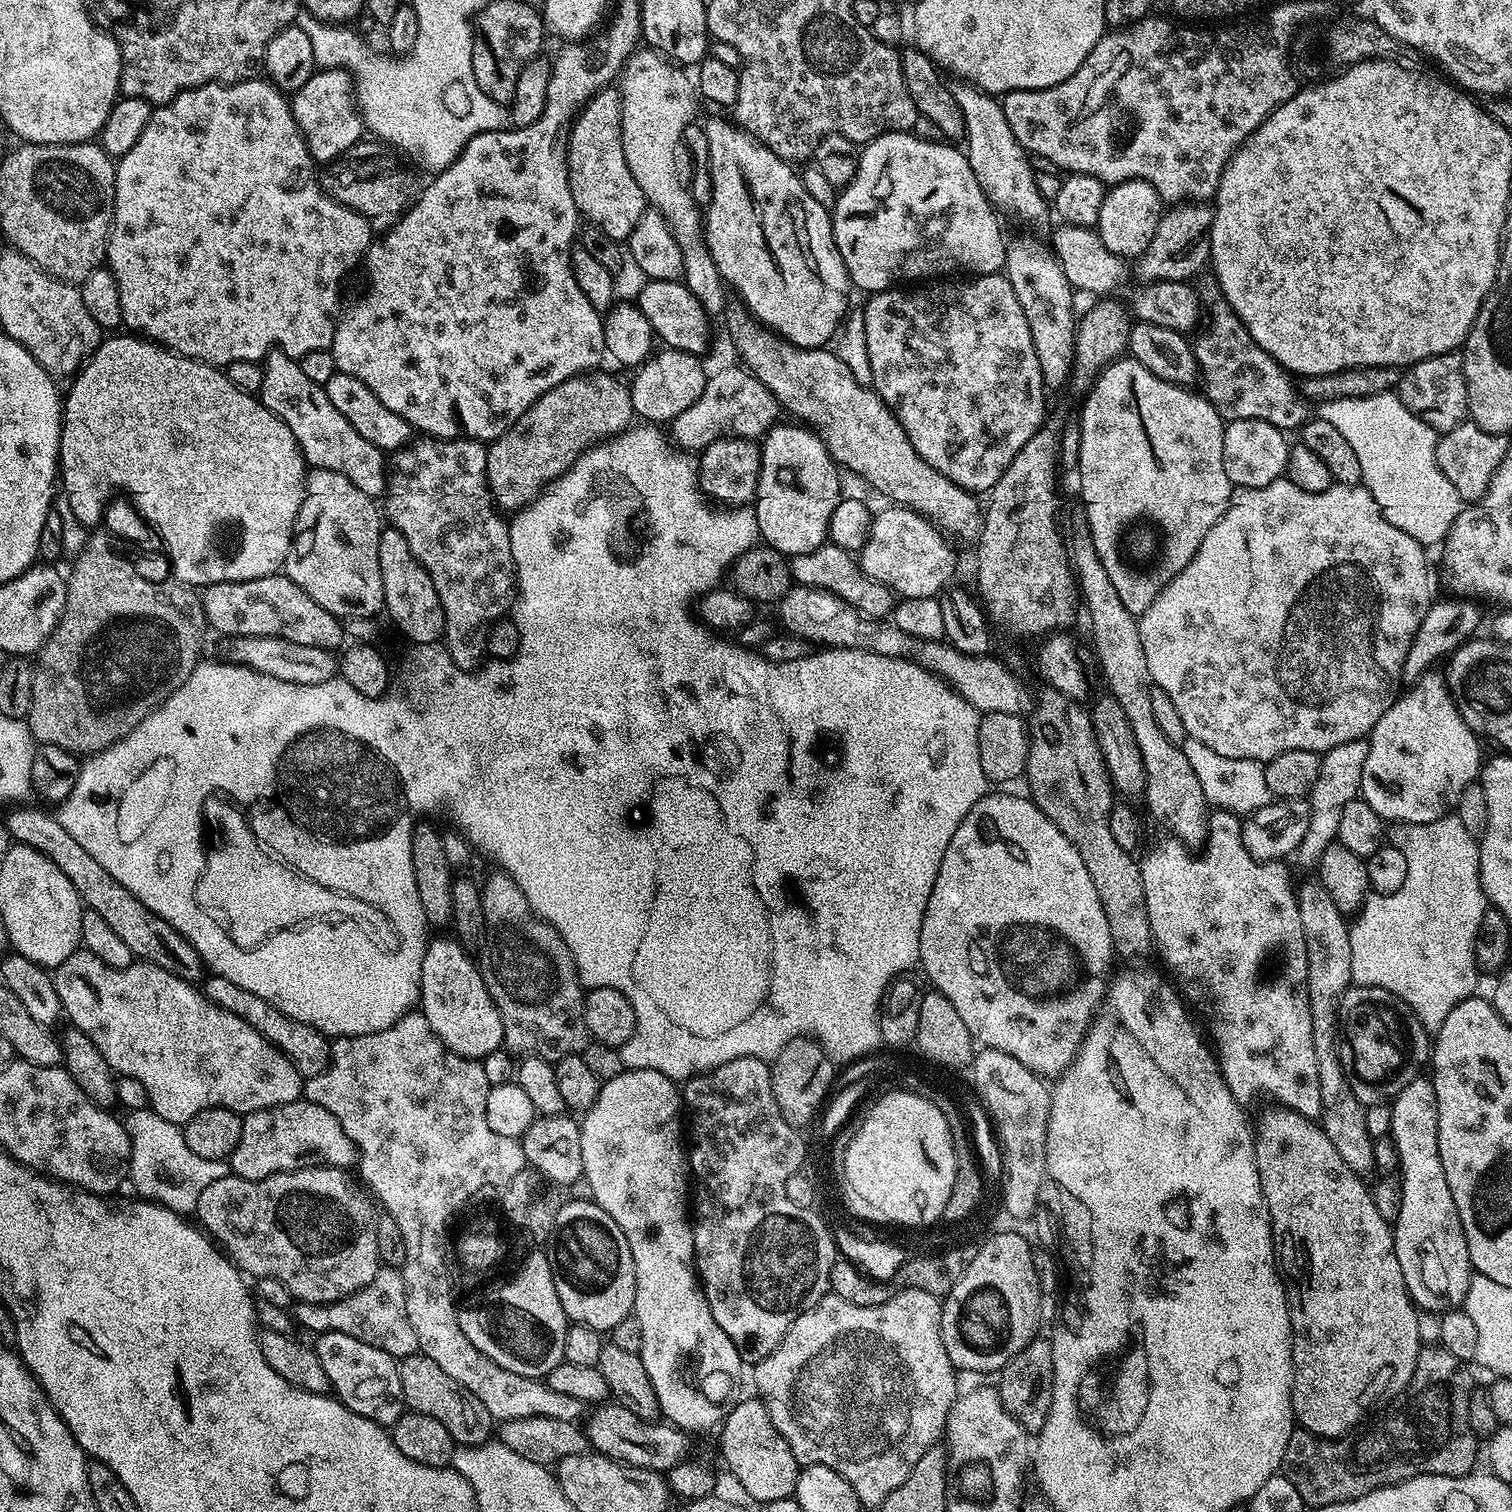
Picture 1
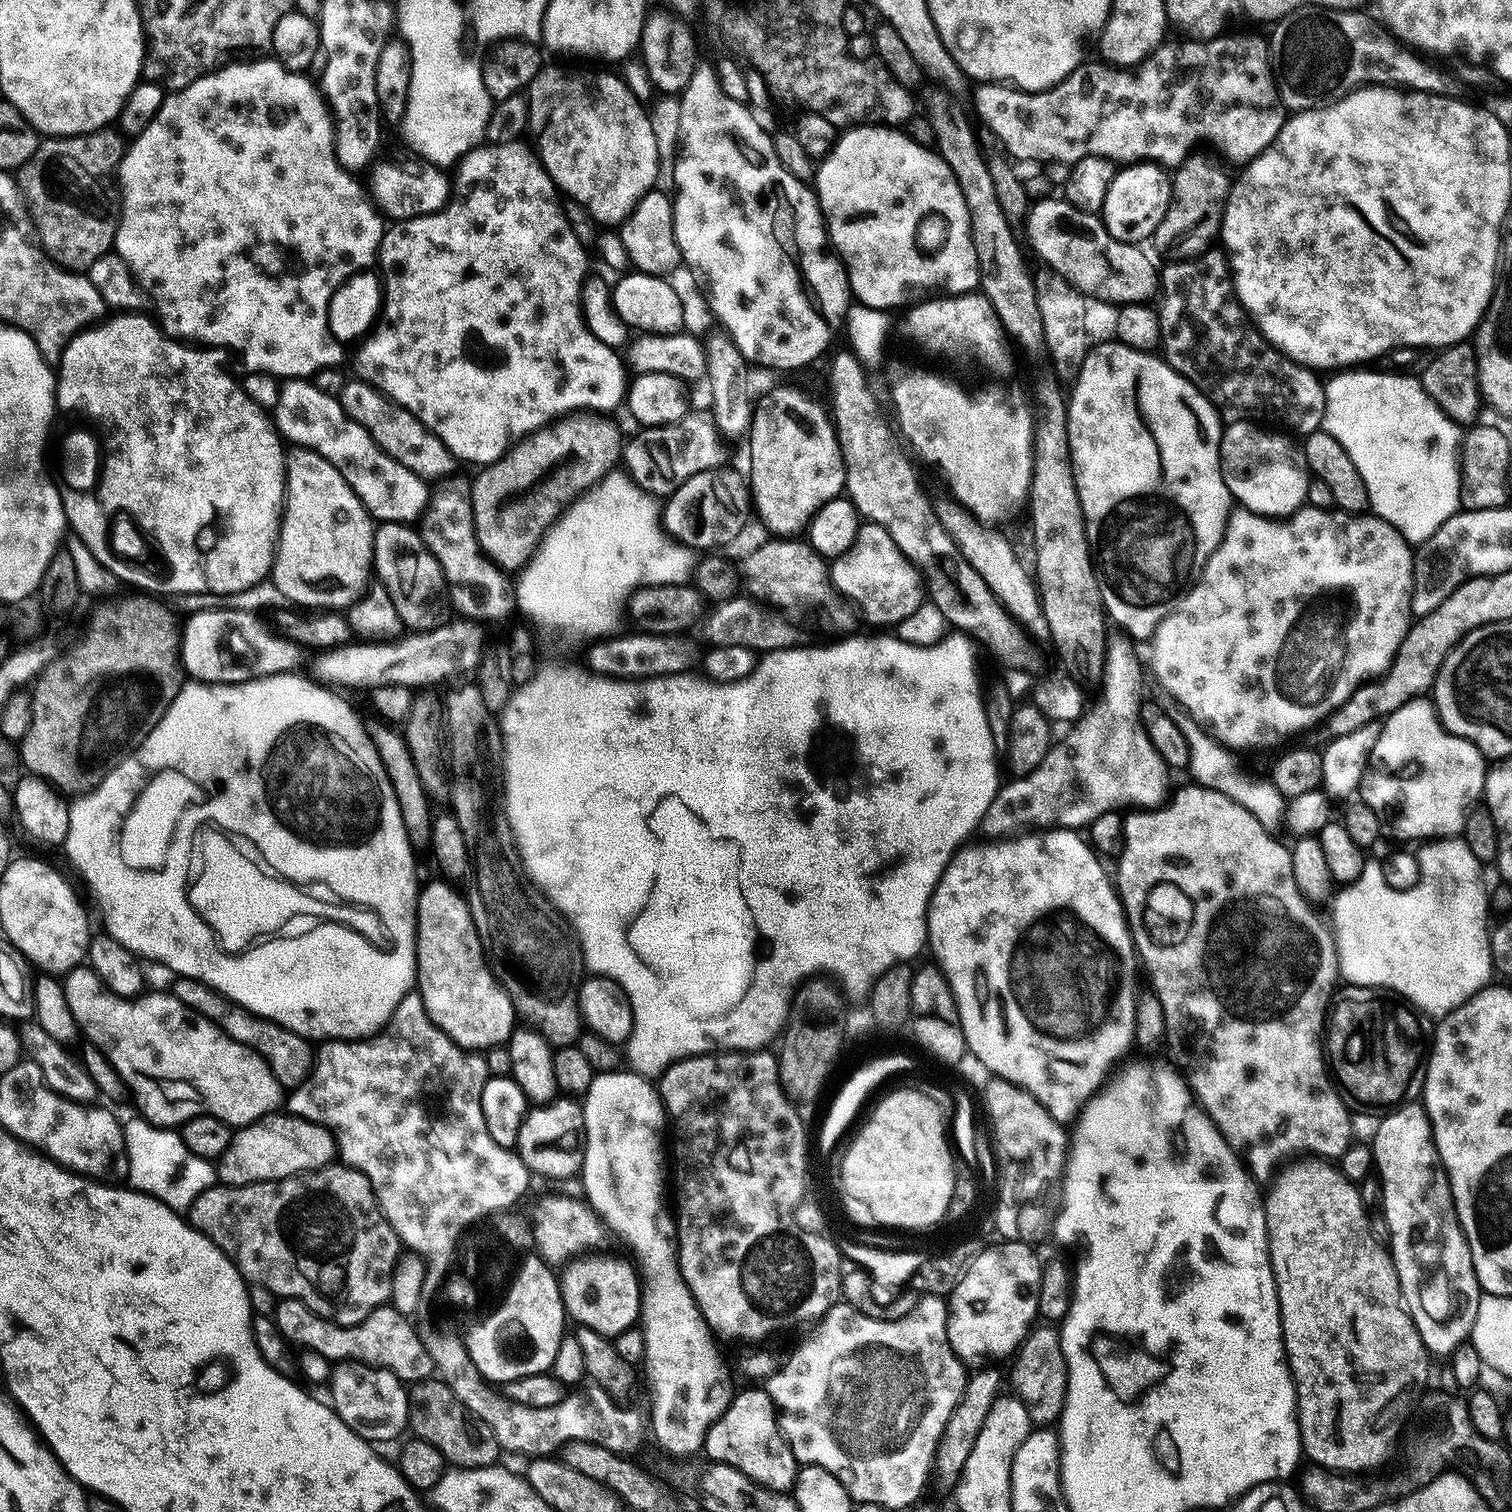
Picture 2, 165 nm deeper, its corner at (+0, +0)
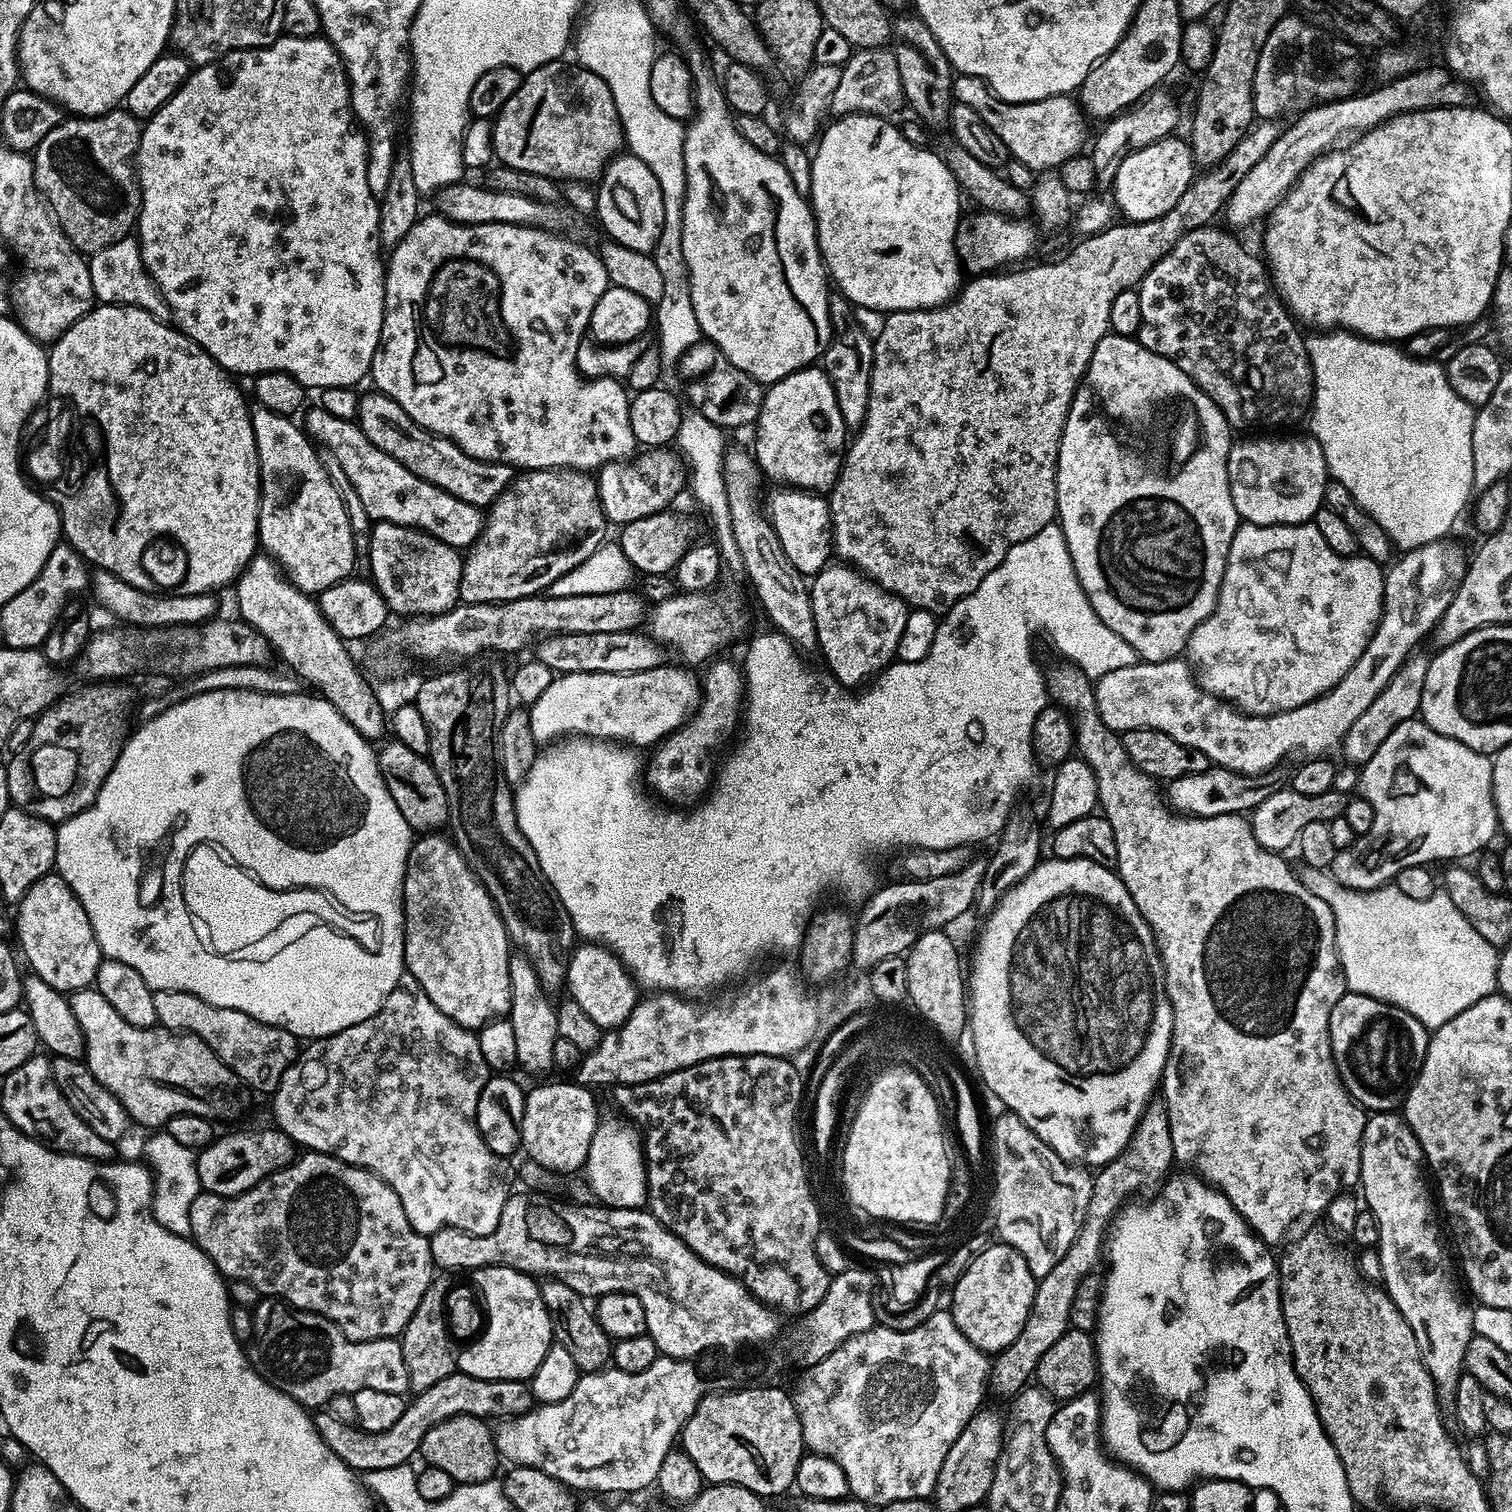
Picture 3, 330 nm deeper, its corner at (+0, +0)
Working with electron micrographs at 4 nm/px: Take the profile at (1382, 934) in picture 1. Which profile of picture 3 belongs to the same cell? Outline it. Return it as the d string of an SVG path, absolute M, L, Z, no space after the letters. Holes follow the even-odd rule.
M1303 862L1297 865L1294 871L1298 882L1302 882L1310 894L1318 894L1318 898L1322 898L1322 902L1326 902L1334 914L1336 953L1340 956L1340 970L1344 974L1347 991L1366 994L1398 1006L1414 1014L1414 1018L1418 1018L1418 1022L1422 1022L1422 1026L1429 1030L1440 1028L1450 1022L1450 1018L1462 1014L1462 1010L1474 1006L1474 1002L1497 991L1500 961L1497 945L1486 942L1486 938L1482 938L1482 934L1478 934L1478 930L1466 922L1462 910L1450 902L1447 892L1437 890L1430 898L1421 900L1406 898L1406 894L1402 894L1402 890L1395 886L1370 888L1363 892L1342 886L1332 877L1331 871Z

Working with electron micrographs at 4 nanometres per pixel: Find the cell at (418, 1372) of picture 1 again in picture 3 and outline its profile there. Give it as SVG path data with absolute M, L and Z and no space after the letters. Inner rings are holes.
M452 1416L448 1420L438 1422L425 1436L420 1443L419 1455L424 1456L425 1465L446 1470L450 1478L456 1484L477 1484L493 1479L496 1473L496 1460L498 1453L496 1451L496 1437L491 1427L487 1428L485 1421L479 1416Z

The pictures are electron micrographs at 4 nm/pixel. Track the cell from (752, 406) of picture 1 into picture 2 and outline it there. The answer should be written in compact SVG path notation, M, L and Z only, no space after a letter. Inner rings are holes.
M689 414L677 424L664 424L660 428L639 429L640 433L622 448L623 463L636 463L631 475L641 481L648 480L649 489L680 485L696 474L721 467L722 437L711 419ZM641 476L641 477L640 477ZM652 487L652 488L651 488Z

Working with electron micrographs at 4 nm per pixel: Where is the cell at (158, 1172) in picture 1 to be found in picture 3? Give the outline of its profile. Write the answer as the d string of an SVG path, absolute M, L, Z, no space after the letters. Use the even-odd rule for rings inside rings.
M165 1130L157 1131L144 1144L143 1163L152 1173L152 1217L166 1230L179 1236L191 1237L190 1202L202 1191L198 1182L196 1152L182 1146Z

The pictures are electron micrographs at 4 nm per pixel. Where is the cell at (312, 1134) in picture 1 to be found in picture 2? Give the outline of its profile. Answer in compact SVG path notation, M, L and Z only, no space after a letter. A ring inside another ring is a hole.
M291 1114L263 1116L252 1124L237 1127L225 1152L215 1161L219 1183L237 1188L259 1180L281 1180L299 1172L313 1172L337 1159L336 1137L329 1128Z

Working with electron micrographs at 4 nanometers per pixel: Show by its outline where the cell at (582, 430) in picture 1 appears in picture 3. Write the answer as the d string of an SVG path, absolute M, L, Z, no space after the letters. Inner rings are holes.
M542 468L539 470L529 471L527 474L520 474L513 479L504 493L493 502L486 512L484 522L484 531L481 532L476 543L467 549L466 555L463 557L464 569L462 570L462 578L460 579L460 600L465 604L501 604L507 600L521 599L524 596L535 596L543 593L545 590L551 589L552 584L558 578L562 578L568 572L572 572L582 562L586 562L586 558L590 558L590 554L597 552L601 544L605 543L608 532L609 517L604 514L604 506L600 503L600 489L597 481L592 480L572 480L574 476L571 468Z

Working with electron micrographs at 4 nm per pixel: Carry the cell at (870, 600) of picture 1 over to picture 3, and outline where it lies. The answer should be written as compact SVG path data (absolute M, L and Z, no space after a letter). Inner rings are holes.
M717 590L703 592L677 591L676 596L657 603L650 612L651 635L669 649L680 651L679 659L685 665L697 666L703 660L711 661L715 652L720 652L735 636L748 628L748 616L744 608L732 596Z

